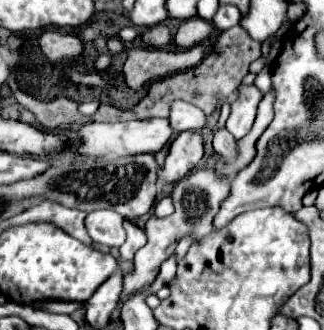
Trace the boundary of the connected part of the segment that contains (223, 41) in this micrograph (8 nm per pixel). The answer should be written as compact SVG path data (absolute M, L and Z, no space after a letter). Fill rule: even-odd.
M235 26L231 30L225 30L215 46L213 52L201 60L201 64L197 64L195 68L189 68L185 72L177 72L175 76L151 82L145 98L131 110L119 110L119 108L99 108L93 116L93 122L123 122L123 120L147 120L147 118L167 118L169 116L169 104L175 100L187 100L199 108L203 108L203 112L213 114L217 104L225 98L229 98L237 86L241 84L241 80L247 76L249 72L249 64L253 60L257 60L261 56L261 42L253 40L251 36L247 36L247 32L243 32L241 26ZM169 94L169 102L159 102L161 98L165 98Z

